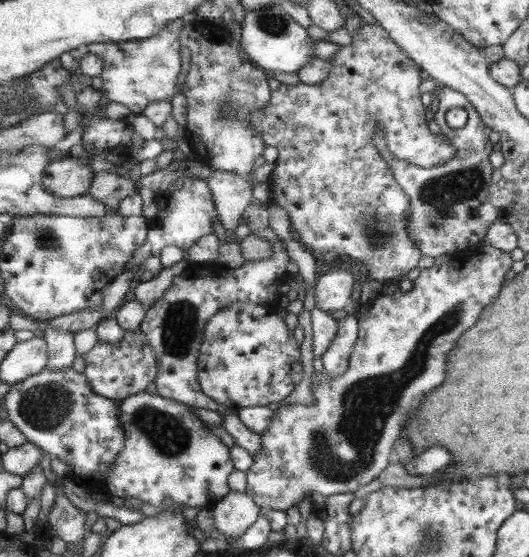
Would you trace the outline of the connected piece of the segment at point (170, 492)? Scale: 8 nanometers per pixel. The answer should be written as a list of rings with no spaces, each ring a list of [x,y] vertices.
[[[145,391],[125,398],[120,401],[120,406],[127,445],[105,476],[106,487],[112,496],[138,499],[166,511],[182,506],[188,509],[206,508],[218,504],[229,494],[229,479],[236,471],[234,462],[230,460],[230,448],[193,412],[194,406]]]

